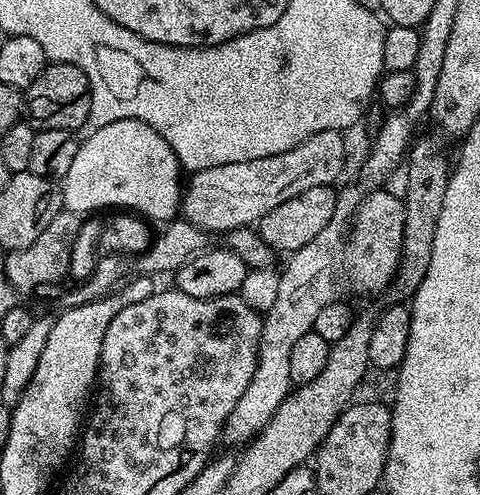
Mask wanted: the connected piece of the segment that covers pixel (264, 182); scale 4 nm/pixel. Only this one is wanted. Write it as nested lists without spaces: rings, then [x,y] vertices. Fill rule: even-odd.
[[[324,130],[284,153],[192,172],[182,192],[182,216],[207,233],[228,233],[235,228],[252,226],[276,206],[300,193],[332,186],[345,165],[343,138],[338,131]]]

